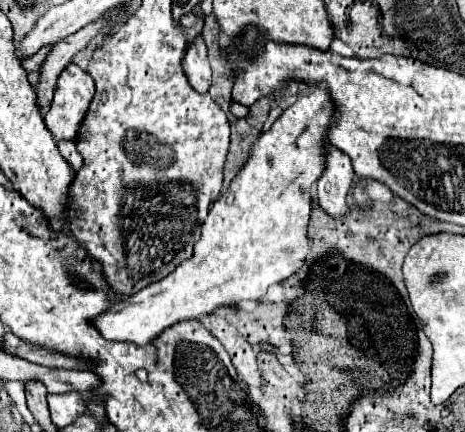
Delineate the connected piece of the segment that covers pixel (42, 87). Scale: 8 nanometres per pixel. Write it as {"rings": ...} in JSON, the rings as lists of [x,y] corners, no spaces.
{"rings":[[[93,21],[91,25],[83,27],[81,31],[69,35],[65,41],[53,45],[47,59],[41,63],[41,69],[37,73],[37,81],[33,83],[33,89],[37,93],[37,105],[39,109],[45,109],[53,97],[53,85],[59,77],[59,73],[65,69],[65,65],[73,59],[73,55],[83,49],[91,39],[95,39],[101,31],[103,21]]]}

